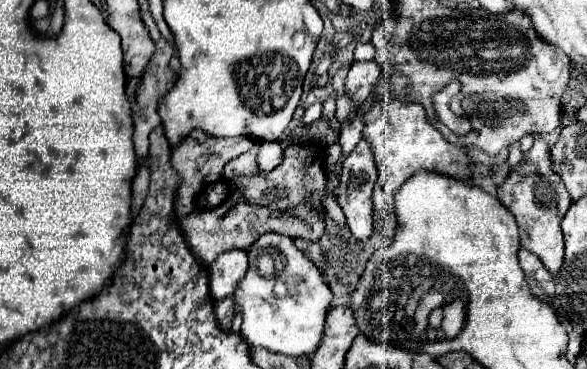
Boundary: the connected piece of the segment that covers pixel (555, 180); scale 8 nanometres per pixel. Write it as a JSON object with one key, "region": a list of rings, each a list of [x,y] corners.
{"region":[[[535,142],[529,152],[523,154],[521,162],[509,172],[505,182],[497,188],[497,198],[511,210],[519,230],[527,236],[521,236],[521,246],[541,258],[545,268],[555,274],[563,264],[563,232],[561,220],[571,206],[571,196],[565,190],[563,180],[551,170],[549,146],[547,142]]]}

